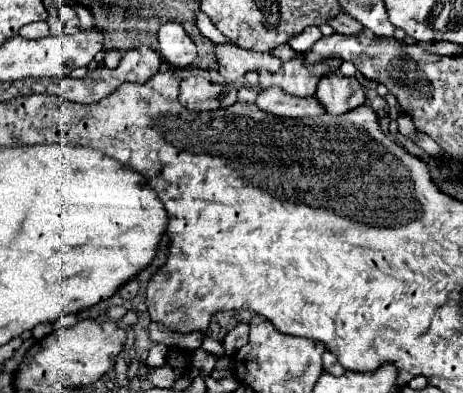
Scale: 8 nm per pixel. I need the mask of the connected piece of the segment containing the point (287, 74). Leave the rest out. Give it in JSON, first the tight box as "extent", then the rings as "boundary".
{"extent":[260,58,342,98],"boundary":[[[292,58],[290,62],[282,64],[282,70],[278,70],[278,74],[260,70],[260,86],[262,88],[280,86],[292,96],[310,98],[316,92],[322,70],[338,70],[340,64],[342,64],[340,58],[326,58],[326,62],[320,62],[318,66],[306,68],[302,66],[302,58]]]}

